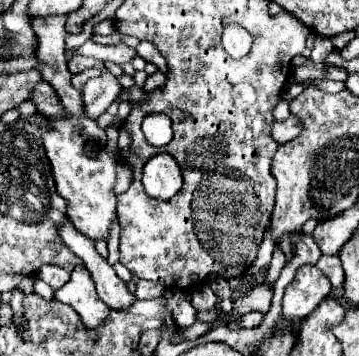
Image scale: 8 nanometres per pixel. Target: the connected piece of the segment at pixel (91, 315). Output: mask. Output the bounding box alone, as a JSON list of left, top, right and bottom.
[54,265,110,327]

